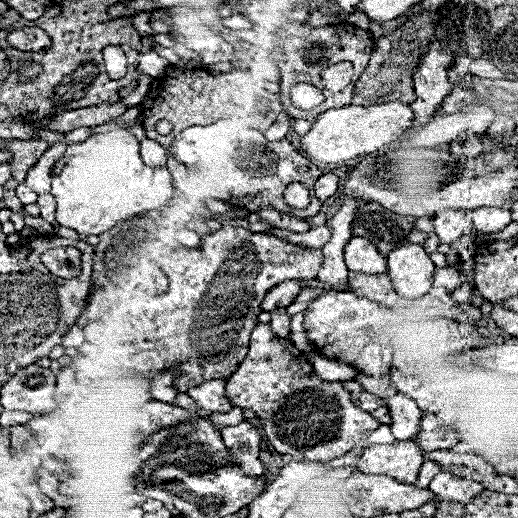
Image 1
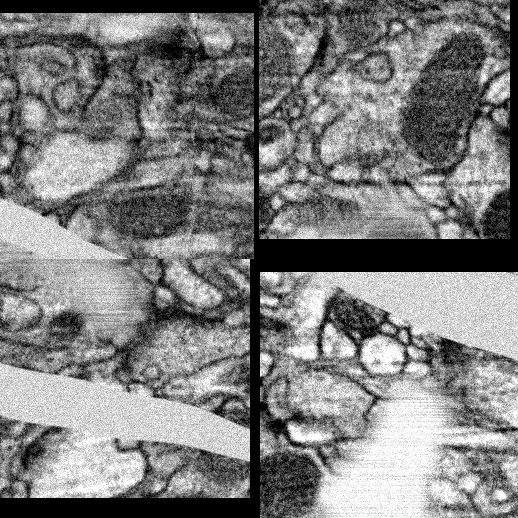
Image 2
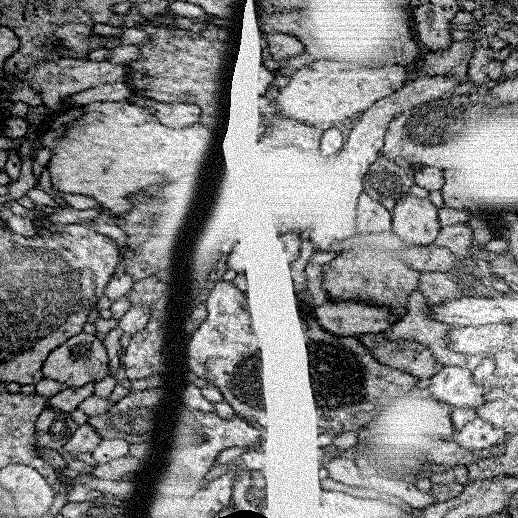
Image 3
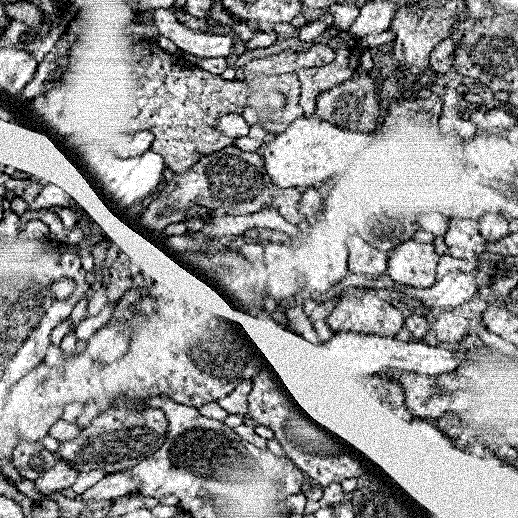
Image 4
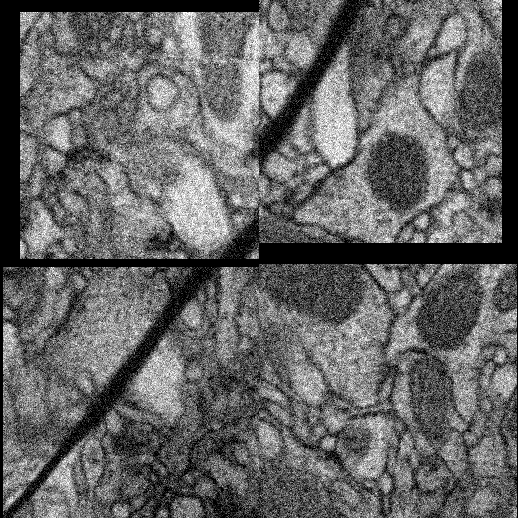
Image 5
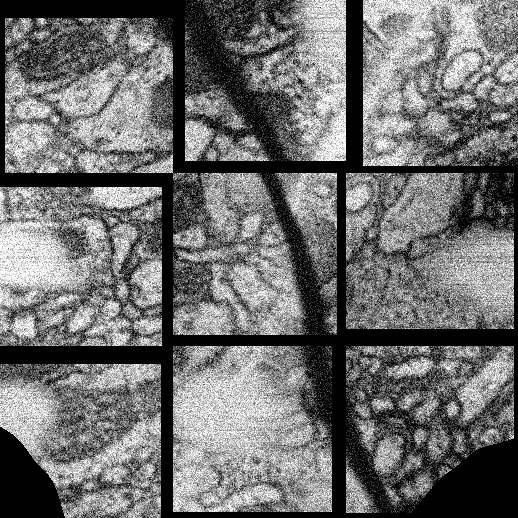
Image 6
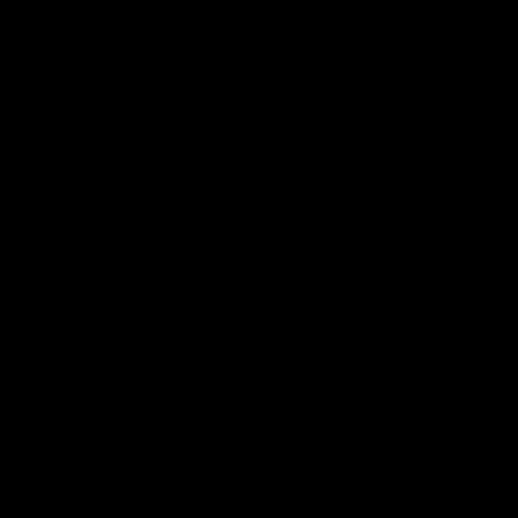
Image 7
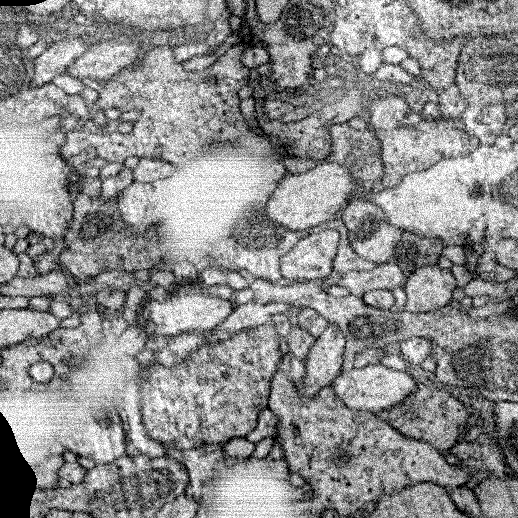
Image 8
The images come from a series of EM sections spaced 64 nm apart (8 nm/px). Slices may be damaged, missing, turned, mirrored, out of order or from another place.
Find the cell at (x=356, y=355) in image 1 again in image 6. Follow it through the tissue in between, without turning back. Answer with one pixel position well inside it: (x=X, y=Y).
(x=149, y=212)

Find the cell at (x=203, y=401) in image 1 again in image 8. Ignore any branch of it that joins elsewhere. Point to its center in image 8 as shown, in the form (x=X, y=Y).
(x=267, y=421)

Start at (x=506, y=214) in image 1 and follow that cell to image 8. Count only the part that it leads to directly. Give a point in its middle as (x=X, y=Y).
(x=510, y=253)

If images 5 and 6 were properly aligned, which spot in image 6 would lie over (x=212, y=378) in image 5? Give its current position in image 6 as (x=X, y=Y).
(x=429, y=153)

